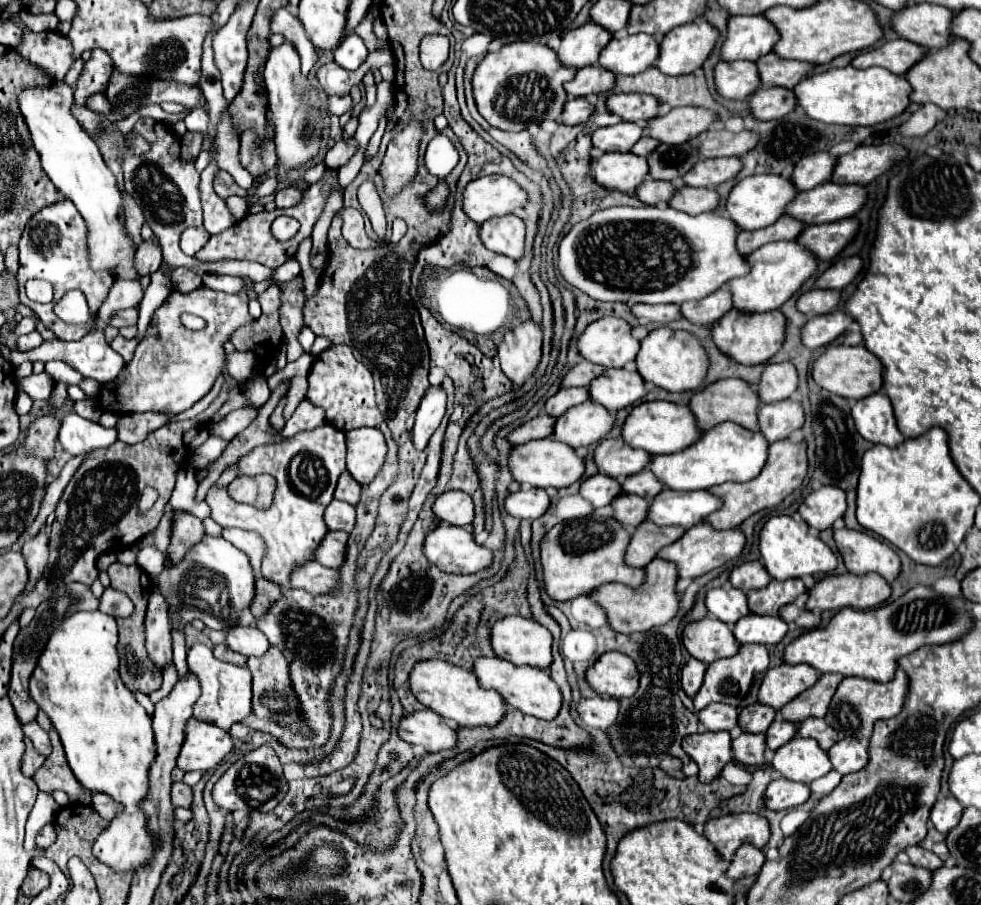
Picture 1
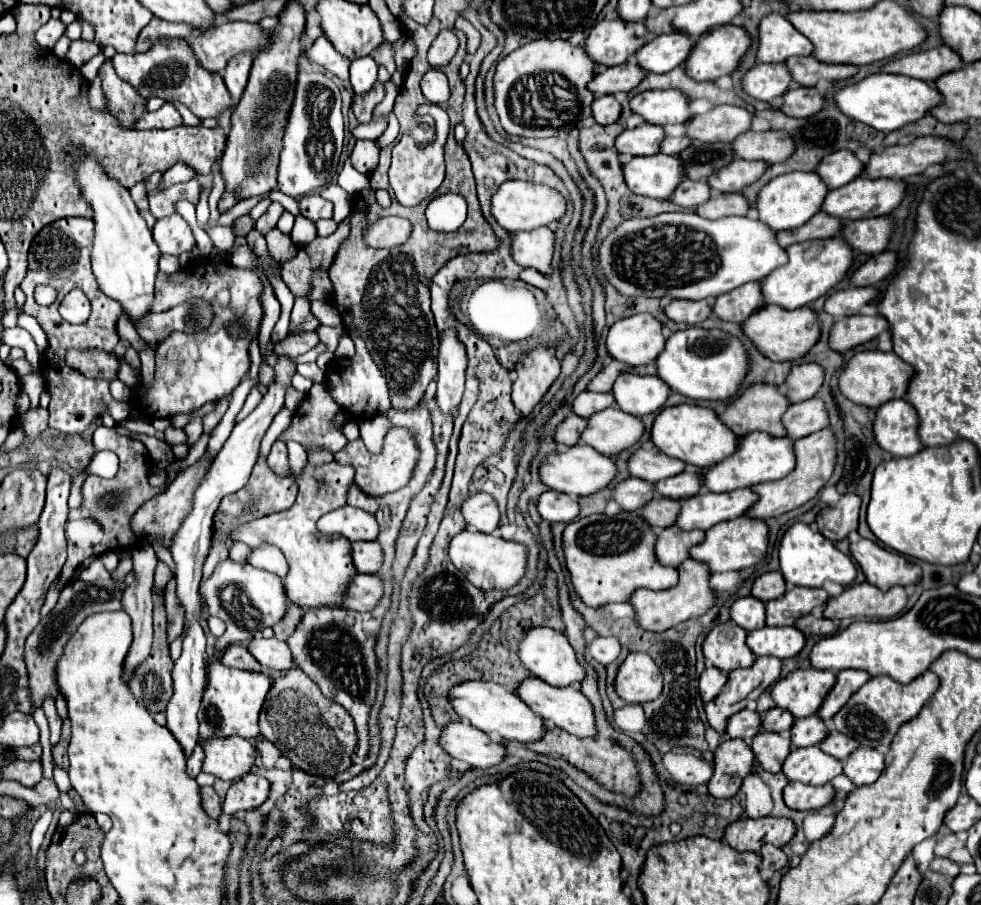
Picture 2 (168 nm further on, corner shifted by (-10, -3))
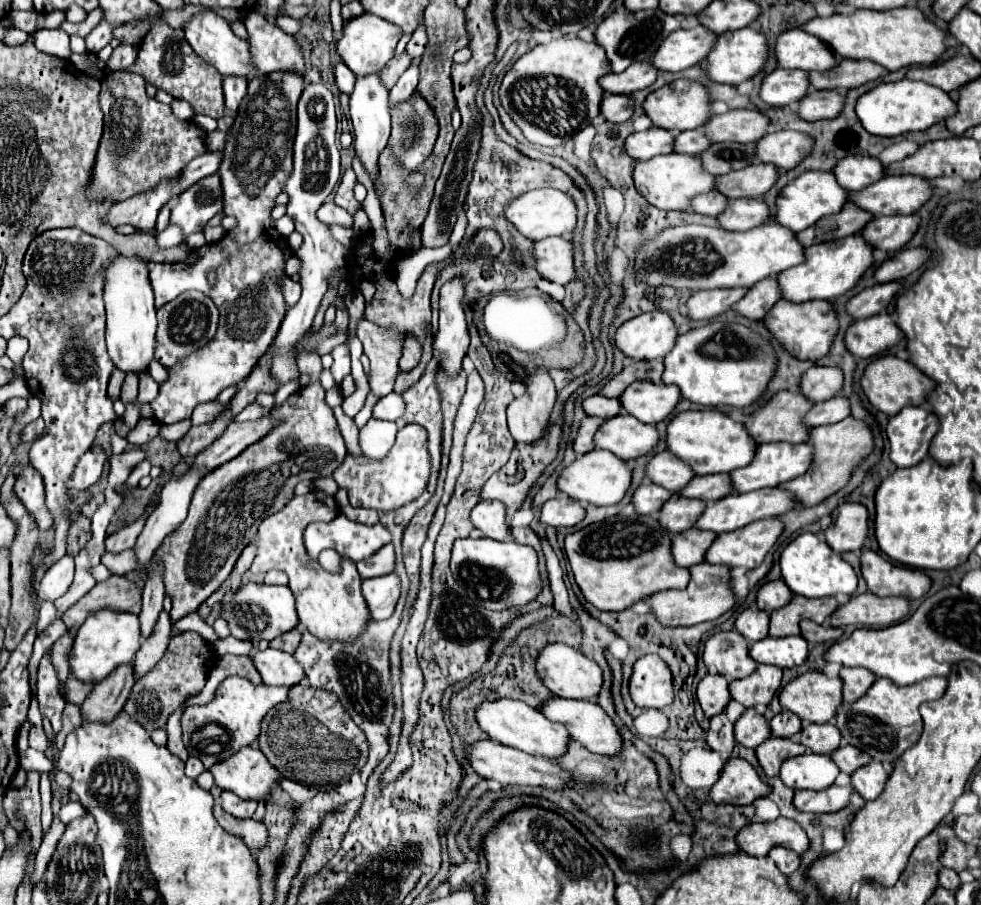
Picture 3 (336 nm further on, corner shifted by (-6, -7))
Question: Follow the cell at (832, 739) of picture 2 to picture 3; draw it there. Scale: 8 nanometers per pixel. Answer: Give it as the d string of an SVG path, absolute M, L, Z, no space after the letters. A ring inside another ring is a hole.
M840 745L840 749L836 749L836 753L830 753L832 761L840 767L840 771L844 773L854 773L860 765L866 765L870 761L868 753L864 753L862 749L856 749L854 745Z

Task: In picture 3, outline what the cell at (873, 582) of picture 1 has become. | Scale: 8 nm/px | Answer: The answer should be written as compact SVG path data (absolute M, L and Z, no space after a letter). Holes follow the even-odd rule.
M862 593L852 597L846 605L840 605L830 617L832 627L854 625L878 625L888 627L902 621L908 615L908 599L904 597L876 597L874 593Z

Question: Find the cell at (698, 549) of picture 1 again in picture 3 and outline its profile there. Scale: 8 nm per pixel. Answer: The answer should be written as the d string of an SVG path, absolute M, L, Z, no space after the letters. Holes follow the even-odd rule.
M774 517L754 521L748 527L744 525L744 529L720 533L706 551L706 561L712 565L726 565L730 569L754 569L764 561L780 533L782 523Z

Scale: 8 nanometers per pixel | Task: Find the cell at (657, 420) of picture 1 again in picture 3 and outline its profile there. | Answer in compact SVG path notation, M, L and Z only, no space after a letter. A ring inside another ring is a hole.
M718 409L678 413L668 423L666 447L676 457L680 457L684 463L688 463L696 475L728 473L732 469L744 467L752 461L754 451L756 451L756 443L754 443L754 439L750 439L744 425L732 421L724 413L720 413Z

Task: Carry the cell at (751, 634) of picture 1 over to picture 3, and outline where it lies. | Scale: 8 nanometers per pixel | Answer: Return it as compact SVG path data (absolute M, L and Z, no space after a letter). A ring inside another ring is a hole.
M802 635L792 637L764 637L750 647L750 657L756 663L776 665L776 667L796 667L808 657L808 643Z

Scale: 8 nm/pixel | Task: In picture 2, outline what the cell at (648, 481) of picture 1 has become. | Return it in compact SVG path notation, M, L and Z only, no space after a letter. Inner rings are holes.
M684 471L680 475L668 477L660 483L656 483L656 493L662 497L670 497L676 501L684 501L690 499L694 495L698 495L702 489L702 481L700 481L700 473L698 471Z

